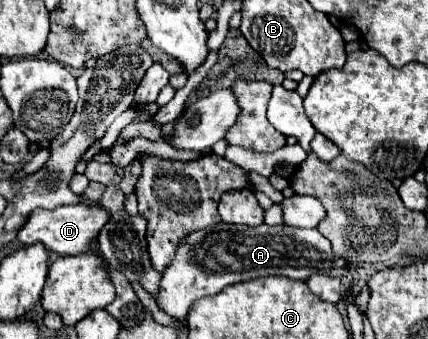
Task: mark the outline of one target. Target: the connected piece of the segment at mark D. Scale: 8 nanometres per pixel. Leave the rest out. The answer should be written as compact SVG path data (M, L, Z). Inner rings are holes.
M71 204L71 206L59 206L55 210L35 210L27 226L19 230L19 242L21 244L45 244L47 250L61 254L61 256L71 256L71 254L81 254L89 252L91 244L99 236L99 230L107 224L109 212L101 206L83 206L83 204Z

